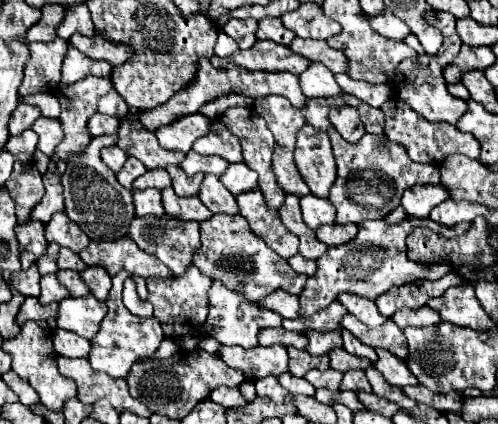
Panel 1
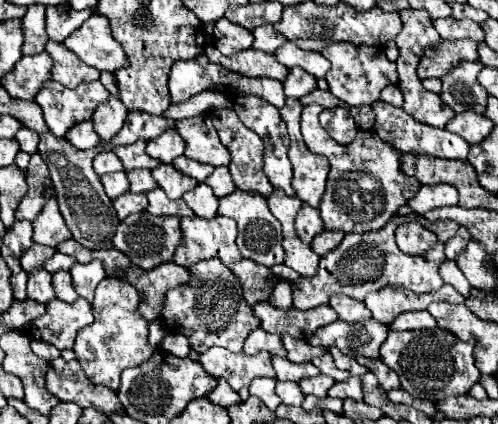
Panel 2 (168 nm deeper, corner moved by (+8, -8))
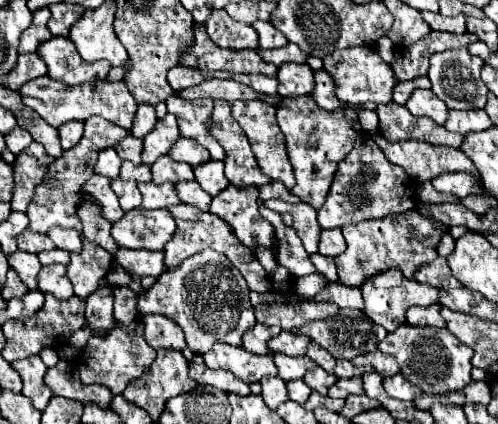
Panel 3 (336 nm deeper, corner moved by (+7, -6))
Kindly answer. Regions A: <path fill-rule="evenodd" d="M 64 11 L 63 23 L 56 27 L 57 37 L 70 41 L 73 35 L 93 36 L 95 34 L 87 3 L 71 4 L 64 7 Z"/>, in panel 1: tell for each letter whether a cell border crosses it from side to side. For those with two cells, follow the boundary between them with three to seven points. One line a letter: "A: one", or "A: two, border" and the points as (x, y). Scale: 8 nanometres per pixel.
A: one

